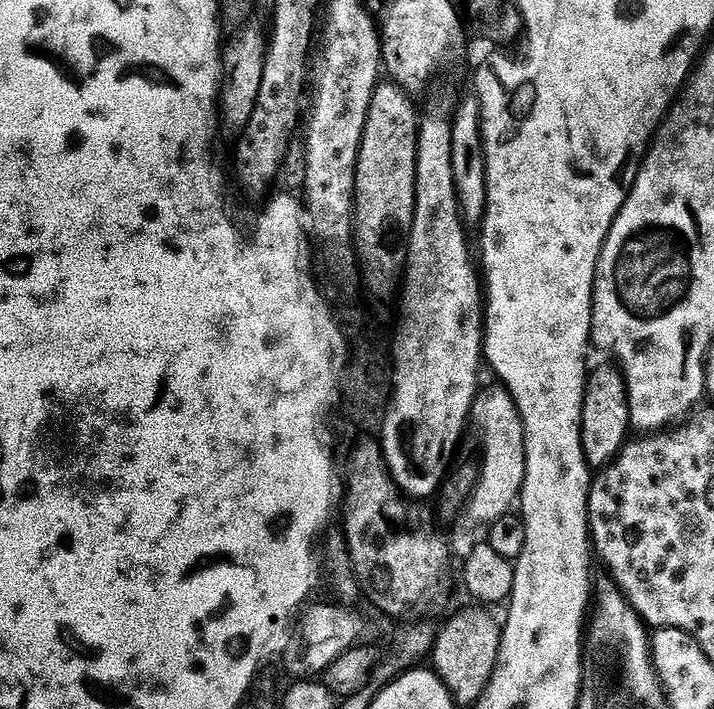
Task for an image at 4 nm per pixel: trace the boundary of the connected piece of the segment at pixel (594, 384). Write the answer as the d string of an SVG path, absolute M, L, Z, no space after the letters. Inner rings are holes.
M615 367L612 368L600 368L597 372L595 369L589 375L588 386L584 390L582 446L589 469L592 470L607 469L624 451L629 439L627 436L630 433L632 415L628 409L628 387L624 385L623 375Z

